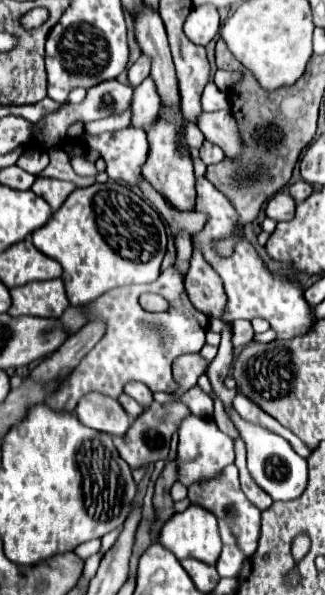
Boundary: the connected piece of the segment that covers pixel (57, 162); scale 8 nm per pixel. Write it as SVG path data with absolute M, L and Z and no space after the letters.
M58 147L50 151L50 165L44 171L40 171L38 177L56 177L56 179L72 181L76 187L88 187L96 182L96 176L80 177L80 175L76 175L70 167L70 159Z

